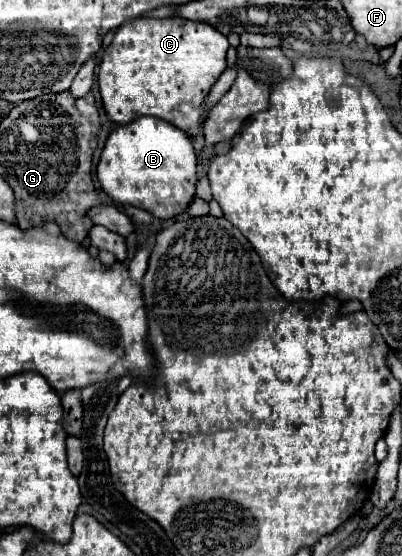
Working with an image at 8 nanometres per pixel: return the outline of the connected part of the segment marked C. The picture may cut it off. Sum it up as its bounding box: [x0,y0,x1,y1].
[98,19,228,137]

